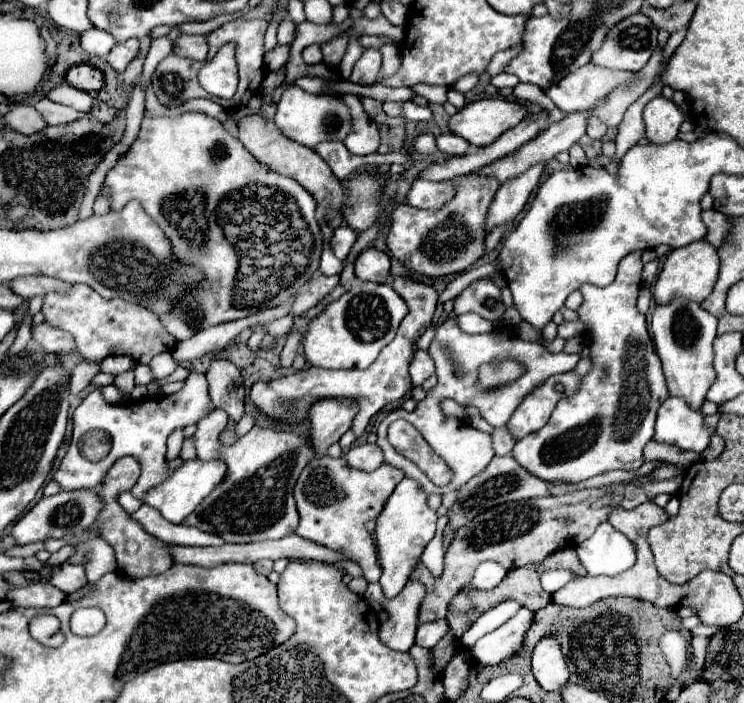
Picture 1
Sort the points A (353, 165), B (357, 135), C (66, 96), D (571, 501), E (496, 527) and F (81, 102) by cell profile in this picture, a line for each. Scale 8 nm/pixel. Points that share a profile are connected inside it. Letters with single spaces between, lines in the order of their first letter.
A
B
C F
D E

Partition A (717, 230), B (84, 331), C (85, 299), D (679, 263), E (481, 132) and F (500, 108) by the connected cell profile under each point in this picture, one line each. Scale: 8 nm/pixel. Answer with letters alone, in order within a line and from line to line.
A
B C
D
E F

